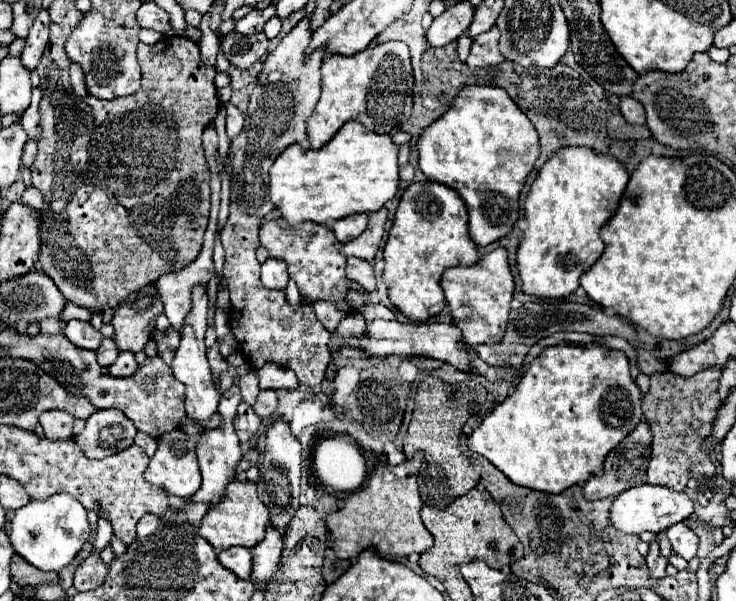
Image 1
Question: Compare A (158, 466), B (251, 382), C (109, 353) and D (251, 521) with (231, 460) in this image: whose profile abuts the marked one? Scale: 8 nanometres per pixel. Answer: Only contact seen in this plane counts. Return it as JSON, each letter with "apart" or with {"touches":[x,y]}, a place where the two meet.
{"A":{"touches":[198,468]},"B":{"touches":[239,391]},"C":"apart","D":{"touches":[225,493]}}

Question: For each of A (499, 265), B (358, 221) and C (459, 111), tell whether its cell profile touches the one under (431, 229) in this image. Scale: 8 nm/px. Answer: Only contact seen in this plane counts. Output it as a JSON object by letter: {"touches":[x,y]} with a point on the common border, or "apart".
{"A":{"touches":[450,267]},"B":"apart","C":{"touches":[464,204]}}

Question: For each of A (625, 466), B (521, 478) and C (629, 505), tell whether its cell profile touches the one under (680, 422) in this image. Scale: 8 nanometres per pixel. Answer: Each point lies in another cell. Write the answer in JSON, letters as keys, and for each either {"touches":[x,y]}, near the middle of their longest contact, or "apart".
{"A":{"touches":[650,448]},"B":{"touches":[641,406]},"C":{"touches":[664,486]}}

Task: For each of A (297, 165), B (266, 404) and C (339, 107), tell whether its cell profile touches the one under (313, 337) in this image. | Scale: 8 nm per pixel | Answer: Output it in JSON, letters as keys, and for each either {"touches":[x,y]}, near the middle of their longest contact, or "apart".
{"A":{"touches":[271,166]},"B":"apart","C":{"touches":[315,104]}}

